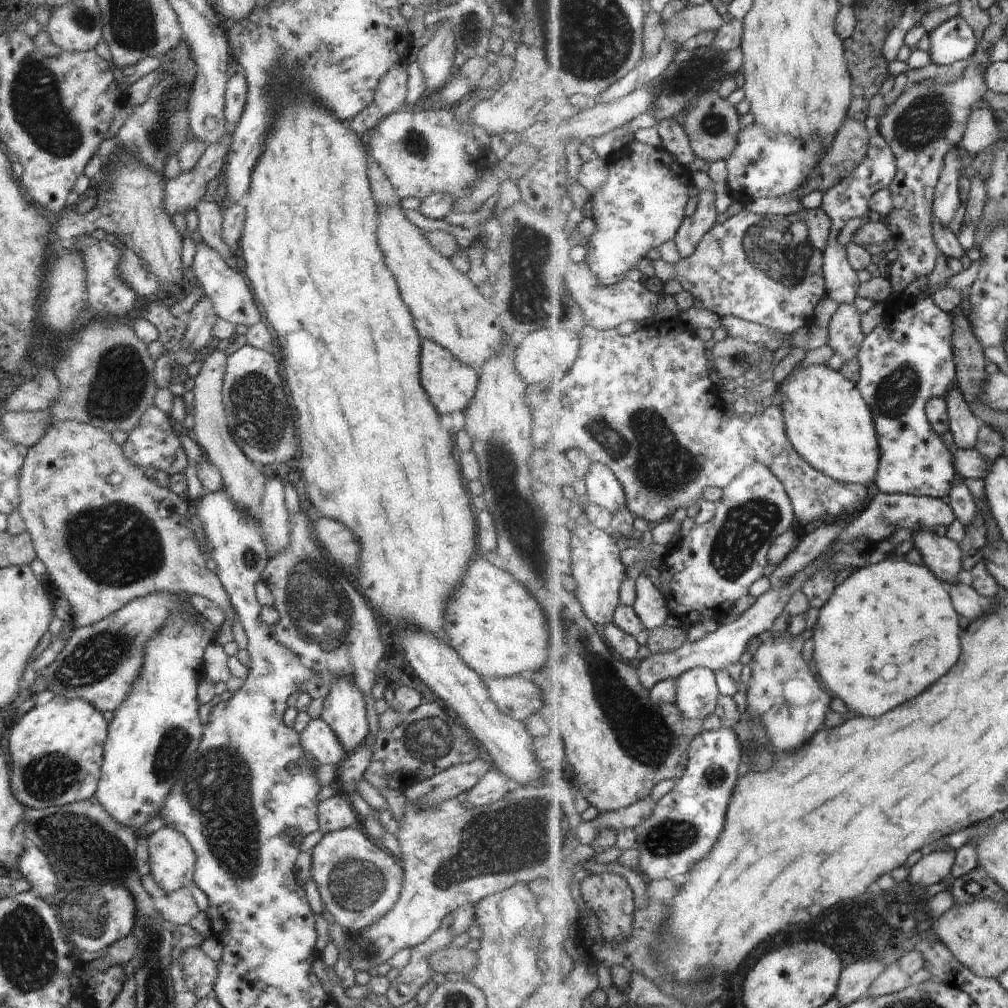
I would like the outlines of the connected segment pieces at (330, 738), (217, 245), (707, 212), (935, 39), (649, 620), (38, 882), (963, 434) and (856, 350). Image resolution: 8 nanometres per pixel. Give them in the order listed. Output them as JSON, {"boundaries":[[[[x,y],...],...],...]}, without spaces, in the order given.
{"boundaries":[[[[312,719],[299,735],[299,742],[304,751],[314,756],[315,763],[335,765],[348,755],[330,726],[321,719]]],[[[199,201],[197,206],[198,215],[198,230],[203,238],[203,241],[211,248],[214,248],[223,261],[236,271],[241,271],[241,263],[239,258],[235,257],[230,252],[230,249],[224,241],[222,241],[222,207],[215,202]]],[[[704,190],[699,194],[697,211],[684,220],[684,226],[680,228],[676,239],[680,249],[688,255],[694,255],[698,252],[700,242],[706,238],[712,228],[715,228],[716,220],[718,220],[715,190]]],[[[956,17],[944,22],[934,32],[929,32],[931,50],[928,52],[932,63],[949,65],[970,59],[978,51],[978,38],[970,22]]],[[[643,574],[637,581],[638,599],[635,610],[649,631],[666,625],[668,616],[672,614],[670,600],[661,592],[660,588],[650,580],[650,576]]],[[[30,846],[30,848],[25,848],[17,864],[17,875],[25,879],[31,888],[38,890],[39,898],[56,904],[58,878],[44,854],[36,846]]],[[[952,386],[952,394],[948,394],[947,402],[950,406],[950,425],[956,446],[959,450],[974,450],[978,446],[984,424],[970,408],[960,386]]],[[[854,302],[839,304],[830,318],[830,346],[840,354],[846,362],[859,357],[866,334],[863,332],[863,314]]]]}

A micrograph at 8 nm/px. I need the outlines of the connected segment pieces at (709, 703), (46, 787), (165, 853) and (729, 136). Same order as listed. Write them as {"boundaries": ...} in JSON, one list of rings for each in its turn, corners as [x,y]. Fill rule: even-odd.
{"boundaries":[[[[697,667],[677,679],[676,705],[684,719],[704,721],[718,708],[720,688],[716,674],[707,667]]],[[[57,696],[43,706],[36,705],[24,714],[10,730],[10,784],[14,798],[30,808],[60,807],[90,799],[95,795],[103,766],[103,747],[107,740],[108,724],[102,713],[83,699]]],[[[165,826],[144,843],[149,853],[152,878],[166,894],[192,885],[196,856],[179,831]]],[[[716,89],[702,94],[694,103],[696,106],[690,113],[687,113],[684,126],[696,155],[710,163],[719,160],[727,162],[728,158],[735,154],[736,146],[739,146],[740,134],[743,134],[736,105],[722,98]]]]}

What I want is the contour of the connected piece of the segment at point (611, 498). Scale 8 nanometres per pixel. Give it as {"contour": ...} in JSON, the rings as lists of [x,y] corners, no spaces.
{"contour":[[[594,462],[592,470],[588,472],[582,484],[587,487],[586,503],[598,503],[605,508],[610,508],[612,513],[624,506],[628,508],[624,486],[608,464]]]}

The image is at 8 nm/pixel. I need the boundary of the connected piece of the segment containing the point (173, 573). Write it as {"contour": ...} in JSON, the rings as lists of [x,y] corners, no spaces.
{"contour":[[[60,421],[48,426],[38,442],[32,447],[28,447],[27,450],[28,453],[21,471],[21,478],[19,479],[19,508],[17,511],[23,517],[26,531],[32,538],[36,557],[46,565],[47,574],[45,580],[48,585],[48,592],[50,596],[53,595],[52,592],[54,591],[64,594],[64,598],[66,598],[72,609],[73,627],[75,629],[91,626],[101,619],[107,618],[110,614],[117,612],[128,602],[153,593],[187,593],[189,596],[199,595],[200,597],[205,597],[224,611],[224,616],[227,620],[234,621],[233,606],[216,572],[208,570],[205,566],[207,559],[203,552],[200,551],[200,542],[195,538],[191,528],[192,508],[190,502],[173,494],[167,487],[159,486],[150,477],[149,471],[143,470],[140,466],[132,465],[124,457],[123,449],[114,442],[110,433],[77,421]]]}

